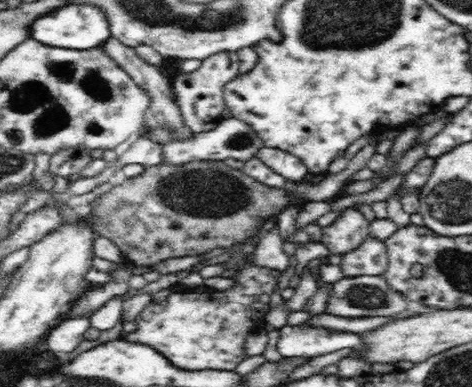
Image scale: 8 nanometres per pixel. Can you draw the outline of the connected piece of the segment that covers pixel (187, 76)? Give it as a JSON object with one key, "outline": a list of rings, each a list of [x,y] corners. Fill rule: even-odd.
{"outline":[[[224,51],[205,58],[201,66],[189,73],[178,72],[172,79],[175,101],[181,109],[185,124],[195,133],[210,131],[222,120],[231,117],[229,109],[225,109],[224,87],[235,76],[240,74],[240,61],[236,52]]]}

